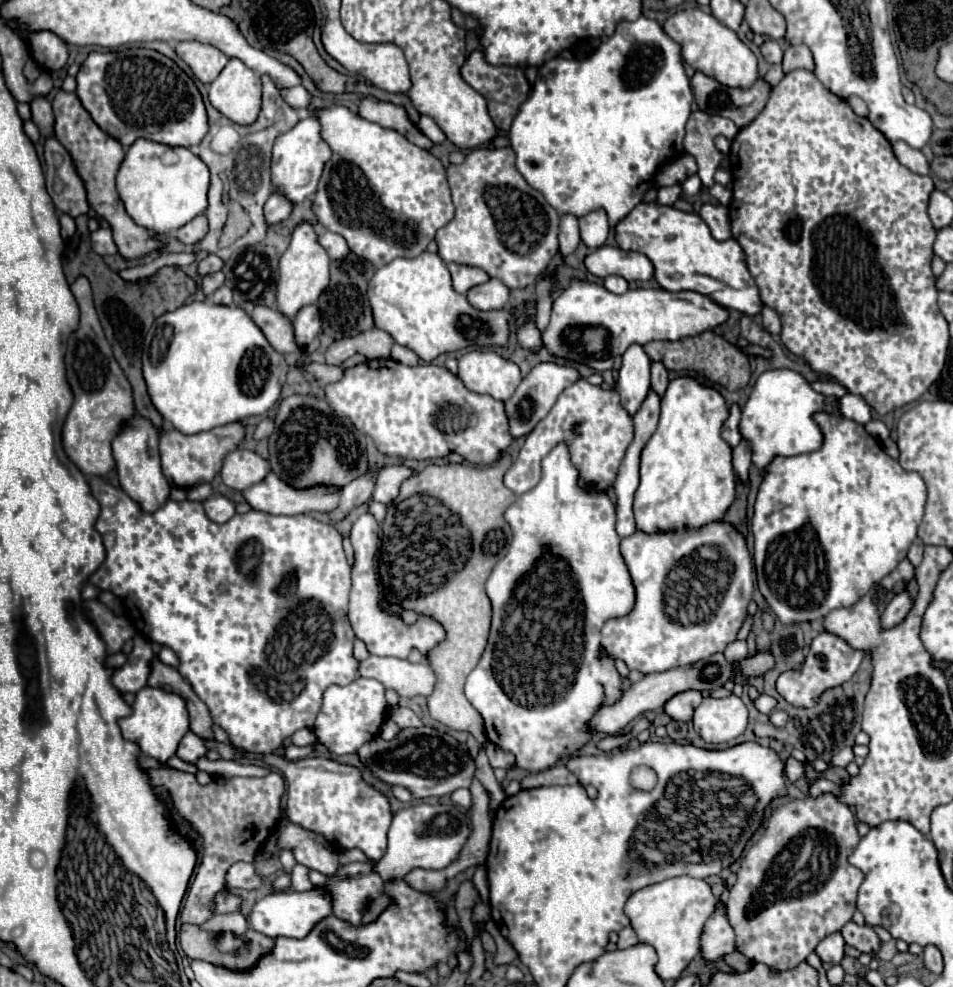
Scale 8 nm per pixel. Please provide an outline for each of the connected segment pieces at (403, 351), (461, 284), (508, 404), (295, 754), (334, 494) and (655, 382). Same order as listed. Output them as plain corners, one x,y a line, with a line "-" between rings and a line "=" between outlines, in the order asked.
398,343
392,345
392,353
390,353
390,357
392,357
394,361
404,363
404,365
416,365
416,363
418,363
418,355
416,355
414,351
410,351
410,349
398,345
=
448,263
448,269
452,273
452,287
458,293
466,293
468,289
486,283
490,275
478,267
468,267
468,265
458,265
458,263
=
540,363
536,365
524,379
522,383
518,385
518,389
514,391
514,395
504,401
504,407
506,407
506,415
508,415
508,425
510,425
510,435
514,439
520,439
524,435
528,435
536,423
540,419
544,419
548,415
548,411
552,409
552,405
556,403
558,395
570,387
572,383
576,383
580,379
578,371
572,369
572,367
564,367
564,365
556,365
556,363
=
290,745
290,747
286,747
284,757
286,757
288,761
296,761
296,759
304,759
304,757
310,755
312,751
314,751
314,747
296,747
296,745
=
270,471
266,479
250,485
246,491
242,491
242,495
252,509
272,515
300,515
310,511
332,511
338,505
340,489
312,487
300,491
282,483
=
652,363
652,389
654,389
654,393
658,393
660,399
666,391
666,387
668,387
668,371
664,369
662,363

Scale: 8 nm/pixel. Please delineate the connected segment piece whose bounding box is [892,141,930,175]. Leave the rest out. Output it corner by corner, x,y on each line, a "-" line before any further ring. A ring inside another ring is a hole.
894,141
892,147
894,147
894,155
898,157
898,161
900,161
904,167
908,167
910,171
920,173
920,175
928,175
928,173
930,173
928,161
926,161
926,157
922,155
922,151
912,149
912,147
906,145
904,141

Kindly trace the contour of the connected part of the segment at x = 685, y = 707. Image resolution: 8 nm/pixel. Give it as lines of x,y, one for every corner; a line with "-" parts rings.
684,691
684,693
678,693
674,695
666,705
664,705
664,711
670,719
674,721
690,721
692,719
692,713
696,711
696,707
700,705
702,701
702,695
698,691

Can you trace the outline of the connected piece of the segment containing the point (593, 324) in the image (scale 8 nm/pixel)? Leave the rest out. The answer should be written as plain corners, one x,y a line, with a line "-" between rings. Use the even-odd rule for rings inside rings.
572,279
568,283
568,287
564,287
552,303
550,323
542,333
542,343
552,357
568,359
572,363
582,363
594,371
606,371
606,369
612,369
614,357
622,355
632,343
644,345
644,343
656,341
656,339
674,341
674,339
682,339
682,337
692,337
692,335
698,335
706,329
712,329
712,327
724,323
726,317
728,317
728,313
724,307
714,303
710,297
694,293
694,291
670,293
664,289
628,289
624,295
614,295
598,283

